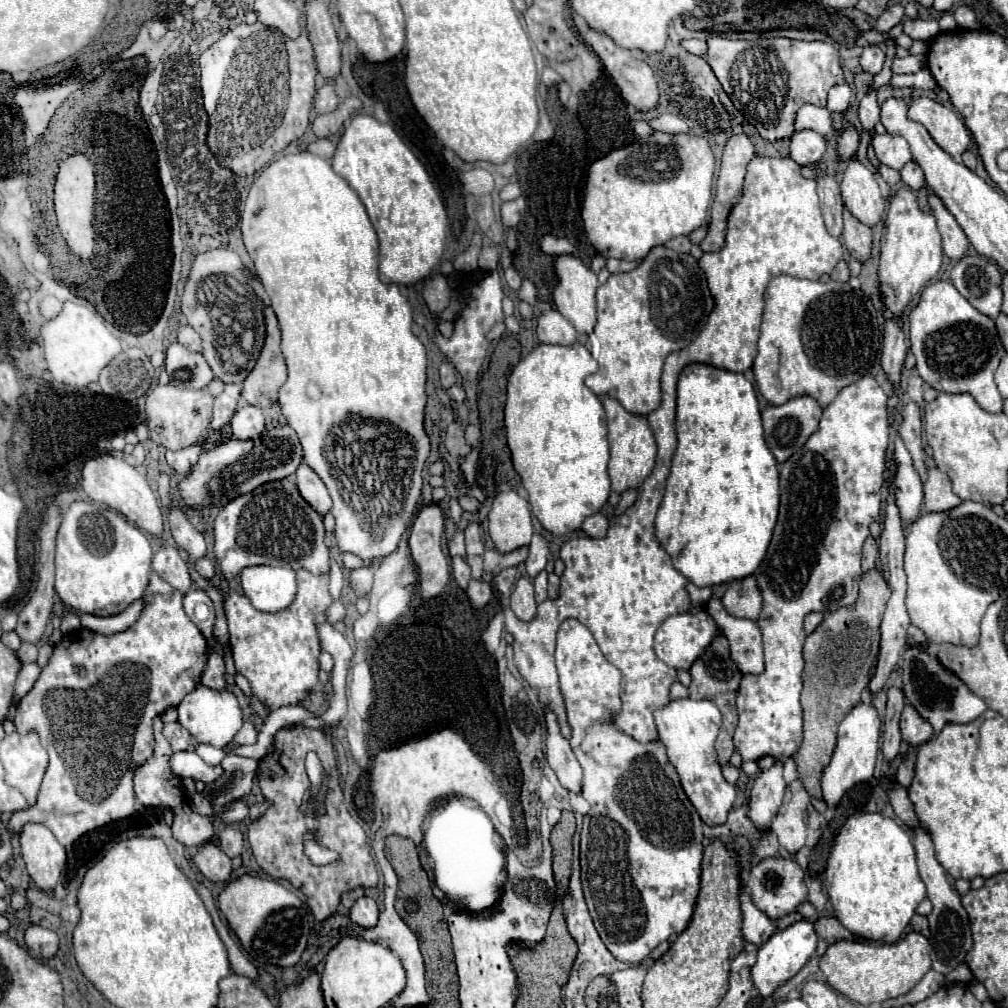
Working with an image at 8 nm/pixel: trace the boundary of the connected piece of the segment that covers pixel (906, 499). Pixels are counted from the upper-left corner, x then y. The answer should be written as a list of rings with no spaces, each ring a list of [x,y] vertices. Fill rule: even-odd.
[[[893,435],[893,459],[897,465],[895,471],[895,503],[901,511],[901,519],[905,523],[911,523],[921,513],[923,503],[923,483],[913,467],[911,453],[905,449],[903,441]]]

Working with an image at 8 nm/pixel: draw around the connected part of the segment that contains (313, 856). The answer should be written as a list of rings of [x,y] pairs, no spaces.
[[[315,829],[307,831],[303,835],[303,845],[305,845],[305,855],[307,859],[313,863],[313,865],[329,865],[333,861],[339,861],[339,855],[337,851],[329,849],[329,847],[323,847],[317,839],[317,833]]]

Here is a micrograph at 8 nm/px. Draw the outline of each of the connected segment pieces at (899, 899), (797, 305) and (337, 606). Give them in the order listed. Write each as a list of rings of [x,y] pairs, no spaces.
[[[857,813],[845,821],[831,847],[822,881],[839,923],[853,935],[869,941],[895,943],[915,915],[917,905],[925,899],[925,885],[917,873],[915,849],[909,831],[895,819],[881,813]]]
[[[777,275],[769,281],[763,299],[765,309],[757,345],[758,353],[753,361],[753,373],[761,395],[771,405],[781,405],[789,401],[789,397],[809,393],[811,397],[817,397],[823,407],[827,407],[843,387],[859,381],[871,371],[881,345],[881,329],[877,309],[861,289],[855,291],[849,287],[849,283],[821,283],[797,279],[791,275]]]
[[[333,601],[333,605],[325,611],[325,615],[327,615],[327,621],[329,621],[331,625],[335,625],[337,621],[341,621],[341,619],[345,617],[345,607],[343,607],[343,603],[341,603],[341,601]]]

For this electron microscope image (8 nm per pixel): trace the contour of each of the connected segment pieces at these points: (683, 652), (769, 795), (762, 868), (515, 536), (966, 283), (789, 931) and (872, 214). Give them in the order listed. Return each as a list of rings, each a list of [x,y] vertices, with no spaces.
[[[705,609],[697,613],[691,613],[691,611],[677,613],[677,615],[667,617],[659,625],[655,633],[655,653],[663,663],[667,663],[673,669],[691,669],[691,665],[707,651],[707,647],[715,641],[717,635],[721,635],[721,631]]]
[[[775,759],[773,767],[761,771],[755,777],[749,797],[749,817],[757,825],[757,829],[767,829],[771,825],[773,815],[783,803],[785,787],[787,783],[783,779],[783,763],[779,759]]]
[[[767,857],[767,859],[759,861],[751,869],[751,873],[749,873],[747,889],[749,889],[753,905],[759,911],[763,911],[767,917],[771,917],[773,921],[779,919],[779,917],[783,917],[783,915],[793,913],[799,903],[807,901],[807,887],[803,883],[803,871],[801,871],[801,867],[793,859]]]
[[[503,491],[495,497],[493,507],[489,511],[489,535],[495,543],[495,549],[499,553],[511,553],[517,547],[529,545],[533,537],[533,523],[531,523],[531,509],[529,503],[517,495],[517,491]]]
[[[967,255],[951,271],[957,291],[983,315],[995,319],[1001,313],[1001,273],[981,255]]]
[[[807,919],[793,923],[783,931],[777,931],[767,943],[763,943],[759,947],[757,963],[751,969],[751,977],[753,977],[753,983],[759,989],[759,993],[763,997],[771,997],[777,991],[777,987],[787,983],[793,975],[797,975],[803,969],[803,965],[815,953],[815,947],[817,947],[817,935],[813,931],[811,921],[807,921]]]
[[[851,159],[841,181],[841,197],[845,207],[865,225],[873,227],[885,211],[879,185],[869,169]]]

